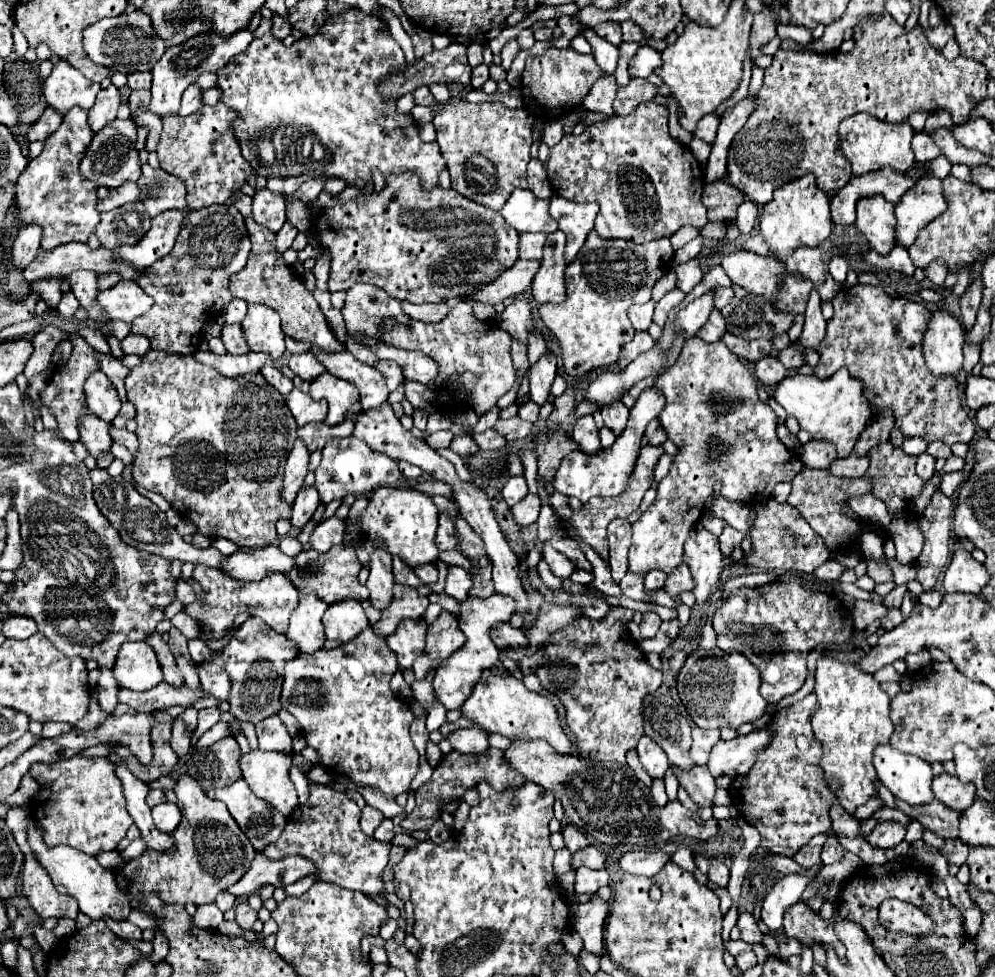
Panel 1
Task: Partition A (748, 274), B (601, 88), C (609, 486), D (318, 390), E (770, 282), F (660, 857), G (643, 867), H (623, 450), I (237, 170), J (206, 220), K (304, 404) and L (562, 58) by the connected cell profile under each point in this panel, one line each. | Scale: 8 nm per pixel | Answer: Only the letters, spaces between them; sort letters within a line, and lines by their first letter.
A E
B
C H
D
F G
I
J
K
L

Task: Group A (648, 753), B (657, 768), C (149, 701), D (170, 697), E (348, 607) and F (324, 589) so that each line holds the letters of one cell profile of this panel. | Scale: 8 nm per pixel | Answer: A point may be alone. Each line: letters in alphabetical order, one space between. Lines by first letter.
A B
C D
E
F

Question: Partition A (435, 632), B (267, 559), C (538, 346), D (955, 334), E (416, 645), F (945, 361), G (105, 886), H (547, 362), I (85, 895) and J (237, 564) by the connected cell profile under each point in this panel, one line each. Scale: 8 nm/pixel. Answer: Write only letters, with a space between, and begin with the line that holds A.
A
B J
C
D F
E
G I
H

